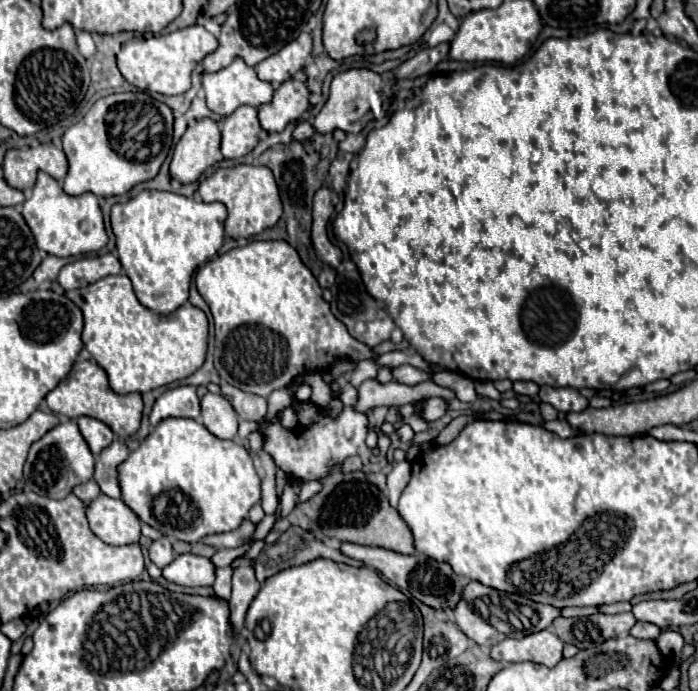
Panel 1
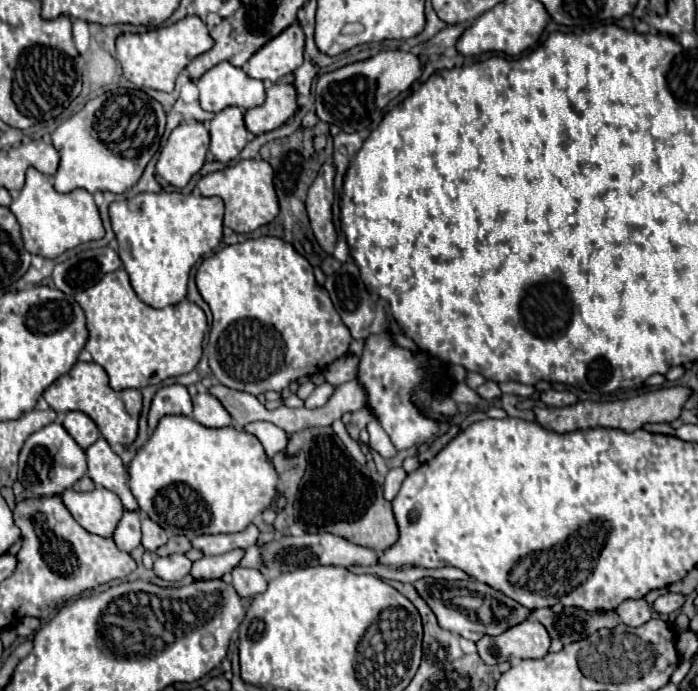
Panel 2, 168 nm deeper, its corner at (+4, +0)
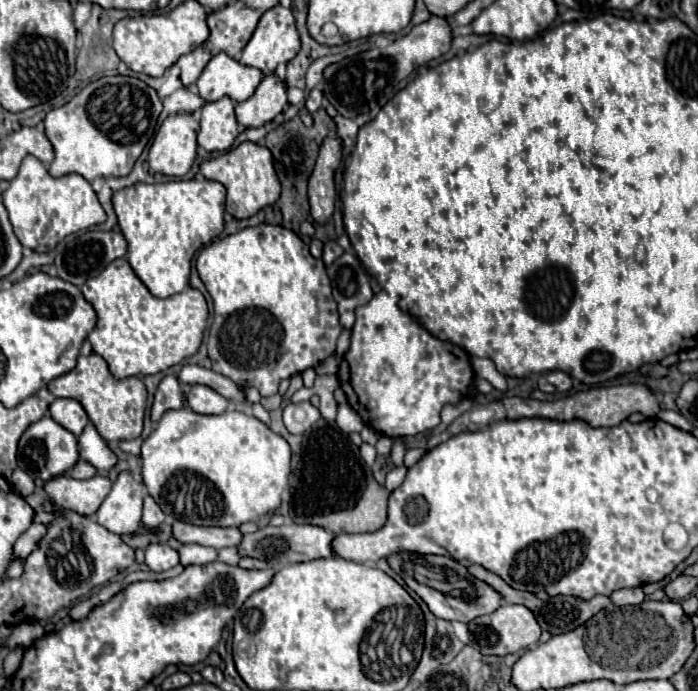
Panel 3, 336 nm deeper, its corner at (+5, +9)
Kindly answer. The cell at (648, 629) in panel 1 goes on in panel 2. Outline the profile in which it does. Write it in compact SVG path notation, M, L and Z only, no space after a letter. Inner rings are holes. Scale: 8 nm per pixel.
M644 598L642 600L624 600L616 608L616 614L620 616L620 620L626 626L642 626L644 622L648 622L652 618L652 610Z

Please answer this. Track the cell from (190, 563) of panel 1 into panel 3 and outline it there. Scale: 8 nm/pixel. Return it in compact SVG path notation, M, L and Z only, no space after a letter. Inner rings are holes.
M151 543L145 549L145 563L151 571L161 573L161 571L175 567L179 563L179 555L167 543Z

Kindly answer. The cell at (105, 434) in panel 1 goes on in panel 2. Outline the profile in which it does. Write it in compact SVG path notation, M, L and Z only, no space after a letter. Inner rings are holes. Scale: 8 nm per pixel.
M68 412L62 426L68 430L68 434L86 450L88 446L92 446L92 442L96 442L96 438L100 438L100 430L98 426L92 422L92 418L88 418L84 412Z

